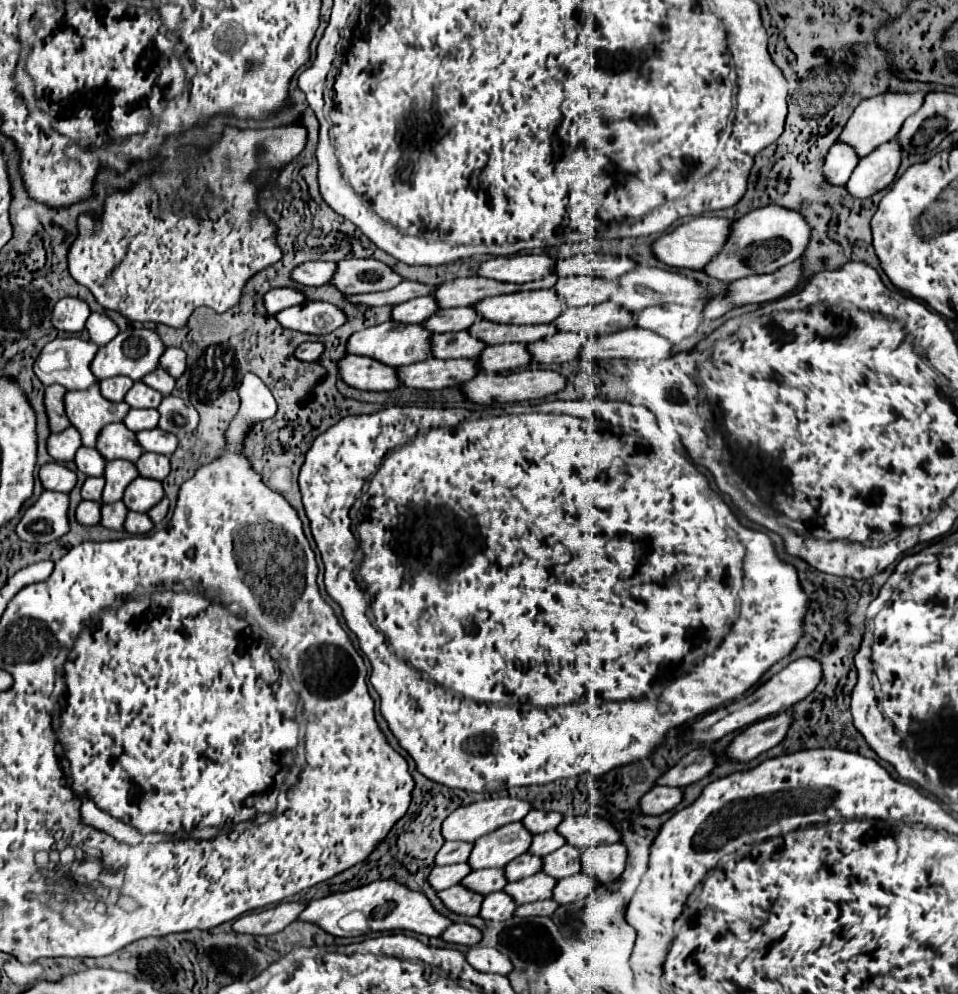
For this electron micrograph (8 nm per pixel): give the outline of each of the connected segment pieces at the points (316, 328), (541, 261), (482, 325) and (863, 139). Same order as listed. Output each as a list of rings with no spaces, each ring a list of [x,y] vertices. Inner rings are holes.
[[[304,302],[302,306],[290,306],[276,316],[280,326],[312,336],[328,334],[346,322],[346,316],[328,302]]]
[[[516,254],[510,258],[498,256],[480,262],[476,276],[498,280],[498,282],[524,284],[524,282],[544,278],[546,274],[552,272],[552,266],[554,260],[548,256],[536,256],[536,254]]]
[[[474,322],[470,326],[470,334],[476,338],[482,338],[486,346],[494,344],[506,344],[506,342],[518,342],[518,344],[530,344],[540,338],[546,338],[554,334],[556,328],[550,324],[534,324],[534,326],[512,326],[512,324],[494,324],[494,322]],[[522,334],[542,334],[542,336],[522,336]],[[508,336],[522,336],[522,338],[508,338]]]
[[[916,92],[916,94],[880,94],[874,98],[868,98],[864,102],[860,102],[856,106],[856,110],[852,112],[852,116],[848,118],[842,134],[838,136],[838,142],[842,140],[842,144],[854,146],[854,152],[858,152],[858,158],[864,158],[864,154],[870,154],[872,150],[876,150],[876,146],[886,144],[890,140],[896,138],[902,122],[912,116],[924,102],[924,94]]]

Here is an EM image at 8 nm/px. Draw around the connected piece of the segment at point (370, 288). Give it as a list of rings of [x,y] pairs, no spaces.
[[[374,258],[368,260],[340,260],[336,262],[336,274],[328,282],[338,288],[342,294],[362,294],[362,292],[380,292],[390,290],[400,284],[402,278],[390,270],[384,262]]]

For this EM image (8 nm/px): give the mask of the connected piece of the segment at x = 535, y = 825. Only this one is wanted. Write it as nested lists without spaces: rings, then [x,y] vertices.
[[[530,810],[530,814],[526,814],[526,818],[522,820],[522,824],[530,834],[556,830],[560,822],[562,822],[562,816],[558,812],[542,812],[542,810]]]

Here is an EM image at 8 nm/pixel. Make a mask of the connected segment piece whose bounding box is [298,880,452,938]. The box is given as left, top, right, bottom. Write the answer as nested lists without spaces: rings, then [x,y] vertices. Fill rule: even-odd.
[[[376,880],[372,884],[354,888],[348,892],[338,892],[338,894],[330,894],[326,898],[320,898],[320,900],[312,900],[302,910],[298,920],[316,924],[316,926],[324,928],[328,934],[344,938],[344,936],[352,936],[352,934],[340,930],[338,920],[354,910],[360,910],[368,918],[368,932],[404,932],[404,930],[408,930],[408,932],[424,934],[424,936],[440,936],[452,924],[446,916],[438,914],[430,906],[430,902],[424,894],[408,890],[406,886],[402,886],[394,880]]]

